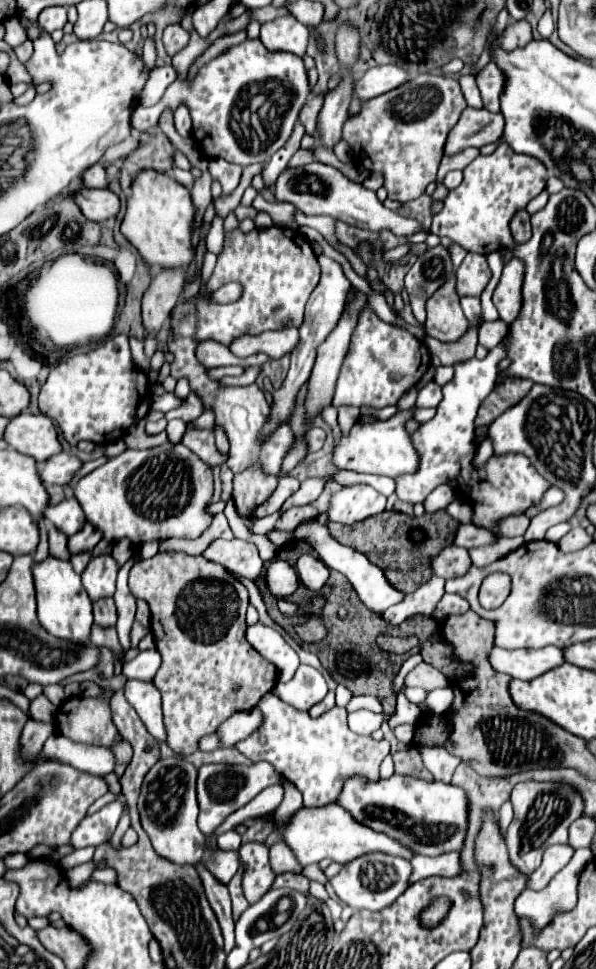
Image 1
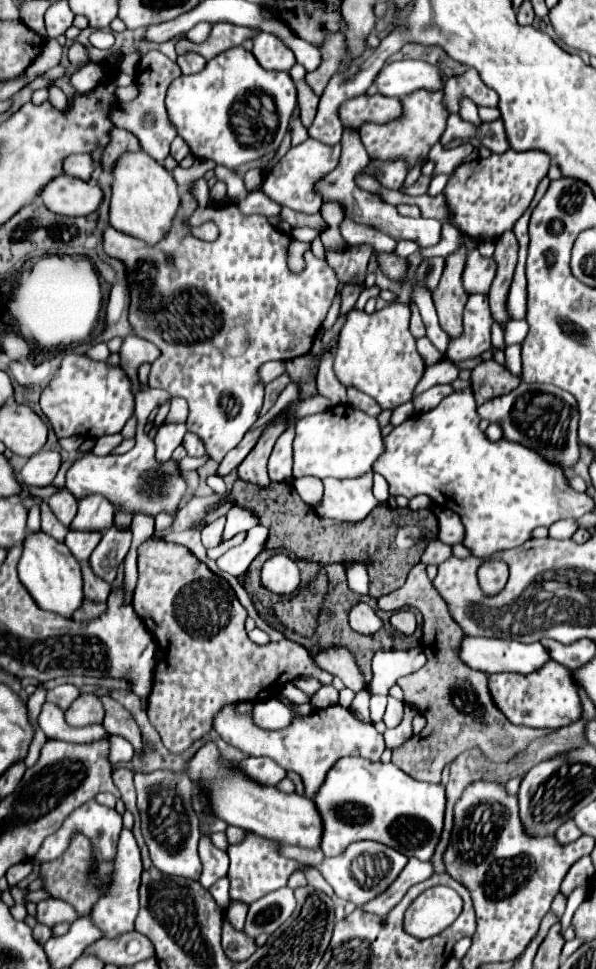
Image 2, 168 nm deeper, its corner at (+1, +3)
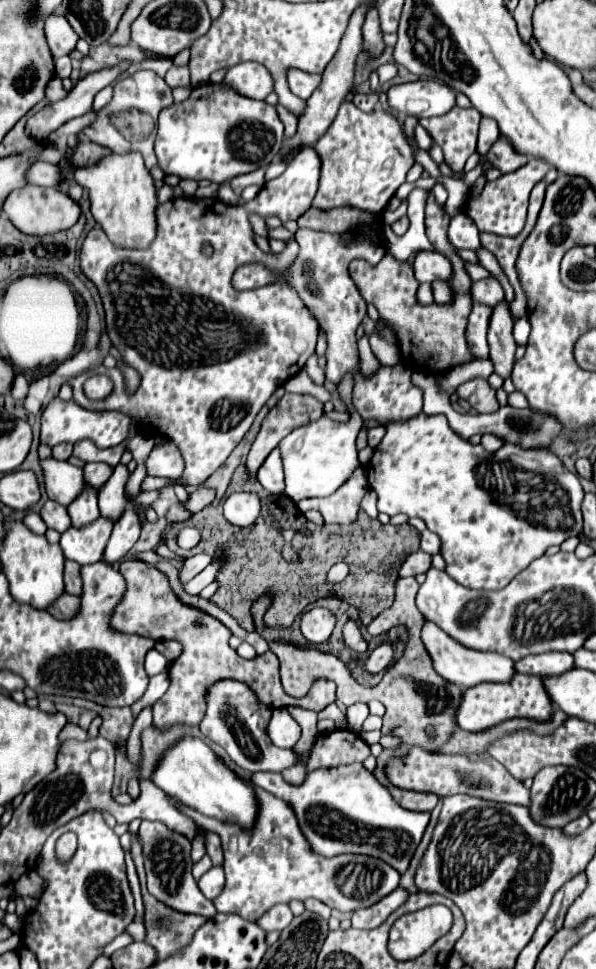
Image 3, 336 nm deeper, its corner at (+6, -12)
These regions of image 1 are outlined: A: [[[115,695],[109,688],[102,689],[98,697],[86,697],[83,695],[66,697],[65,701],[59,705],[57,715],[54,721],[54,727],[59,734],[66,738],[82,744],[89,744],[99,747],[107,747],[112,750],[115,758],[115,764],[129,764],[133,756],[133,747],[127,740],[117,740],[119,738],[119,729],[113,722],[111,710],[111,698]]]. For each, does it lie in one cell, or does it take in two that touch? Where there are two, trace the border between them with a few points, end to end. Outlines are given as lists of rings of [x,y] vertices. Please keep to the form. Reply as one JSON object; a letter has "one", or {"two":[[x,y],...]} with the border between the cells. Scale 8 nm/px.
{"A":"one"}

